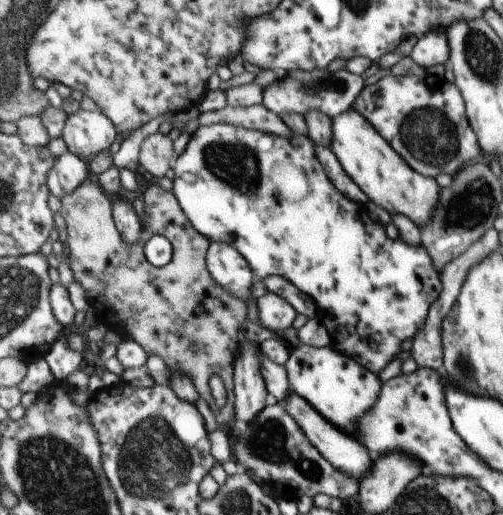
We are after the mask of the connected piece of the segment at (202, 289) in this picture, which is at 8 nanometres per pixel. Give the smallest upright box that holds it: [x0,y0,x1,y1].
[61,176,248,427]

